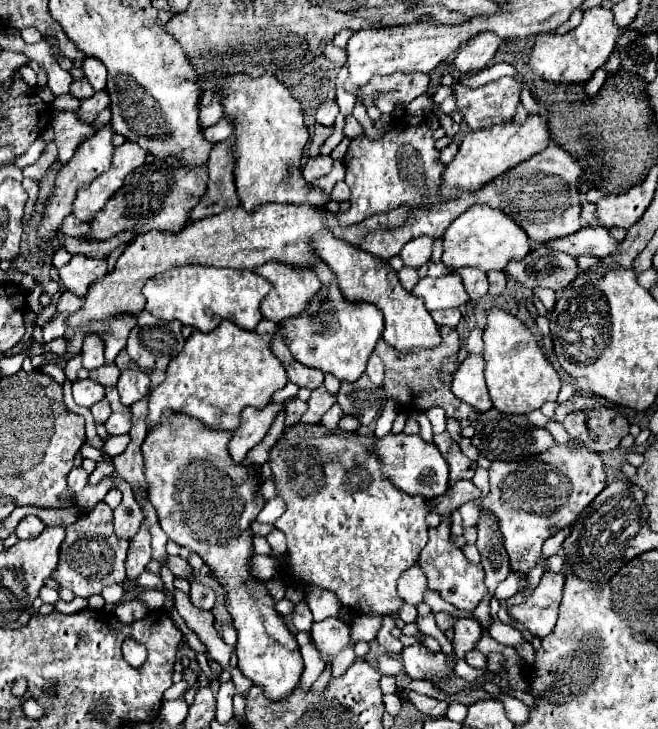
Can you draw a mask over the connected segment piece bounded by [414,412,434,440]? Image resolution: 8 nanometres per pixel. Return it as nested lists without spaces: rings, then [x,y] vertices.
[[[420,412],[420,414],[414,416],[414,420],[420,424],[420,436],[422,436],[424,440],[432,440],[432,436],[434,436],[434,434],[432,434],[432,424],[430,424],[430,420],[426,418],[426,414]]]

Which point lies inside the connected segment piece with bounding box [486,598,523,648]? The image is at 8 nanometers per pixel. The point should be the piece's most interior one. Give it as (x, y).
(505, 634)

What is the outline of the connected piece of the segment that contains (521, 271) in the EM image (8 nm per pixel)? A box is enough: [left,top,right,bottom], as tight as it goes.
[506,246,578,288]

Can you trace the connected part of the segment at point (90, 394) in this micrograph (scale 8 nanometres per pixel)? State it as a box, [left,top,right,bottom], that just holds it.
[72,378,104,408]

